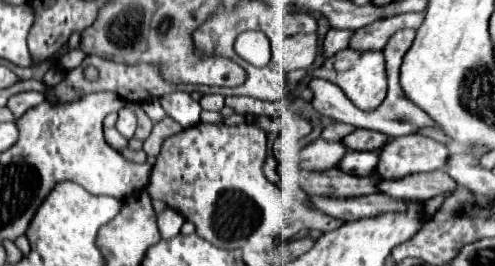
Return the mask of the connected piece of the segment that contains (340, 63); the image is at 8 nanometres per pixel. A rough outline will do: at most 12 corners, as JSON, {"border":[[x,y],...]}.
{"border":[[342,49],[308,79],[336,83],[364,111],[384,101],[382,51]]}

